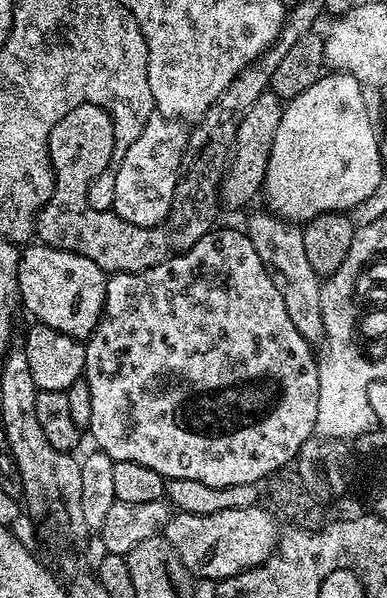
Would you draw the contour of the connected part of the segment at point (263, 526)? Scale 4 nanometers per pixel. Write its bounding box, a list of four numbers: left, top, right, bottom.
[162,506,281,580]

